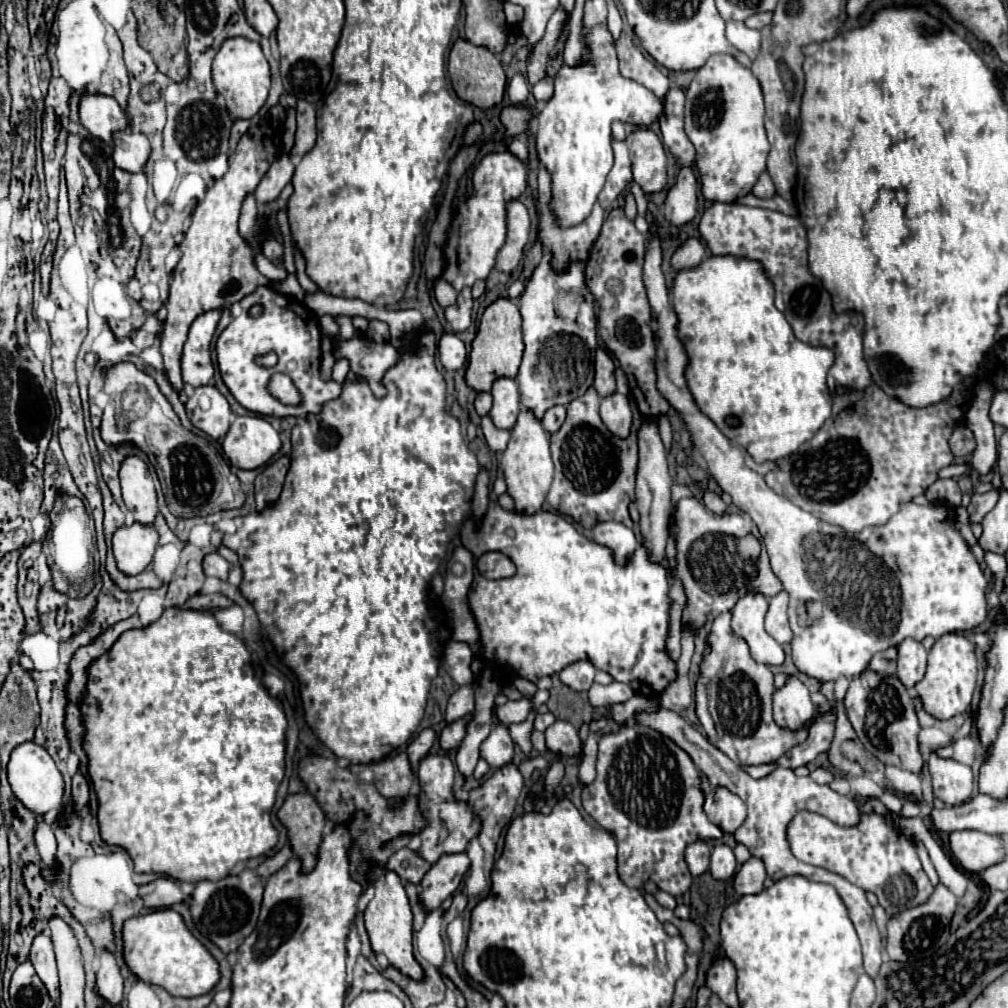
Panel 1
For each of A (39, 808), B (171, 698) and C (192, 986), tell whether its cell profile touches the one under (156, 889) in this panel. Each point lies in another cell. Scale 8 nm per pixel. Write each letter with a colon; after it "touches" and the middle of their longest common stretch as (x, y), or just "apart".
A: apart
B: touches (171, 878)
C: touches (158, 908)

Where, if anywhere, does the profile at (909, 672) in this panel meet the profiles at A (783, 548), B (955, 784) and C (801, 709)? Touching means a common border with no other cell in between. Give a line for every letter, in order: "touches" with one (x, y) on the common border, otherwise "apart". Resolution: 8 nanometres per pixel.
A: touches (906, 638)
B: apart
C: apart

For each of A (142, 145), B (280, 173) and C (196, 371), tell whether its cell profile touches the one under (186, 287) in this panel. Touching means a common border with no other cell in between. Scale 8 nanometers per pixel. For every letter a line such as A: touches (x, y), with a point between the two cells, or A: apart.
A: apart
B: touches (265, 172)
C: touches (186, 339)

